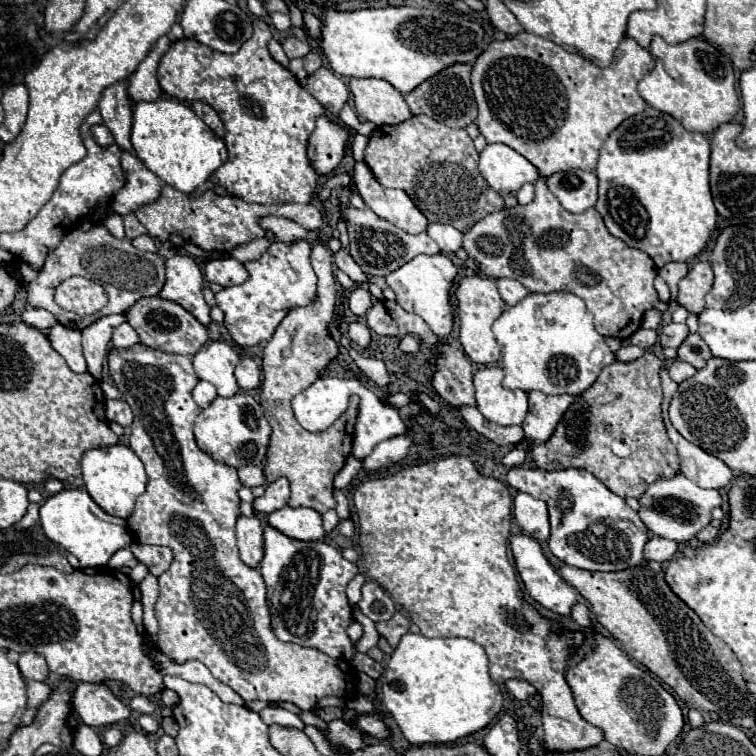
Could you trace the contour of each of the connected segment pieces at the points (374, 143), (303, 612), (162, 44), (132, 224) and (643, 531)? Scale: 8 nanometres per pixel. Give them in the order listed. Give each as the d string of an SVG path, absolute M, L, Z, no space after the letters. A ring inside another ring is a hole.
M424 114L412 116L410 120L400 122L396 126L378 126L370 134L370 142L364 152L364 162L368 164L368 168L372 170L372 174L384 188L404 190L410 196L410 200L416 204L416 208L430 222L452 224L460 232L468 232L478 220L504 208L502 196L488 186L488 182L482 178L482 174L478 170L478 152L474 148L472 138L468 136L468 132L448 128Z
M272 526L264 528L264 558L276 560L282 568L280 580L270 598L271 624L282 642L316 648L334 660L352 660L354 646L346 634L352 612L346 600L346 586L356 576L356 564L342 558L340 550L326 542L302 542L288 538Z
M162 36L154 48L150 50L150 54L140 62L138 70L130 76L130 82L128 82L128 96L132 100L132 104L136 102L152 102L152 100L158 100L162 90L158 86L158 80L156 80L156 70L158 70L158 64L160 64L160 58L168 52L168 48L172 46L172 42Z
M132 212L124 216L124 230L126 230L126 238L128 238L128 240L134 240L136 236L146 234L146 228L138 222L138 218L136 218Z
M512 468L506 484L518 492L526 492L544 500L550 512L550 552L564 564L582 570L616 572L638 566L644 558L642 548L648 542L648 528L624 498L610 492L596 476L586 470L548 472L540 468Z

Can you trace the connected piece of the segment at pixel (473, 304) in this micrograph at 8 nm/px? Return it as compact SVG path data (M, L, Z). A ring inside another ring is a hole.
M466 276L460 280L460 286L456 290L458 298L458 318L460 318L460 344L466 352L466 356L476 364L494 364L500 360L500 346L496 344L496 338L492 334L492 324L496 318L504 312L506 304L502 302L496 280L484 278L484 276Z

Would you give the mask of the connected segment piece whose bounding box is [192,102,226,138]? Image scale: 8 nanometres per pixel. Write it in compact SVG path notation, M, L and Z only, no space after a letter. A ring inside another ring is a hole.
M194 102L194 104L192 104L192 110L204 120L204 124L208 124L208 128L212 128L212 132L216 132L216 136L224 138L226 130L224 130L222 120L220 120L218 114L214 112L214 108L210 108L210 106L204 104L204 102Z

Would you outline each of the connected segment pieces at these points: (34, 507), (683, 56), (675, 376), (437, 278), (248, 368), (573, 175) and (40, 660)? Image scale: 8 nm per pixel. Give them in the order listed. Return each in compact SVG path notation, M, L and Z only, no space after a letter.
M30 504L28 506L28 512L24 514L24 518L18 522L18 526L24 530L24 528L30 528L30 526L34 526L36 522L38 522L38 504Z
M660 36L652 38L650 54L654 58L654 68L638 84L638 94L646 104L674 116L686 130L700 134L712 134L720 124L730 122L738 114L740 100L728 54L702 38L690 38L672 46Z
M676 358L676 360L670 364L668 372L670 372L670 378L672 378L674 382L678 382L678 384L680 384L680 382L684 382L686 378L692 378L692 376L696 374L696 368Z
M434 254L434 256L416 256L402 268L390 272L386 276L386 284L394 290L398 304L408 310L416 312L418 316L424 318L424 322L432 328L432 332L446 340L452 334L454 328L454 314L452 314L452 304L450 304L450 290L454 284L458 270L452 264L452 260L444 254Z
M242 358L234 370L234 376L242 390L252 390L260 386L260 368L252 358Z
M568 170L546 178L550 192L560 200L568 212L586 212L596 204L598 180L594 172Z
M24 652L20 654L18 668L26 680L44 680L48 676L48 666L44 656L36 652Z

